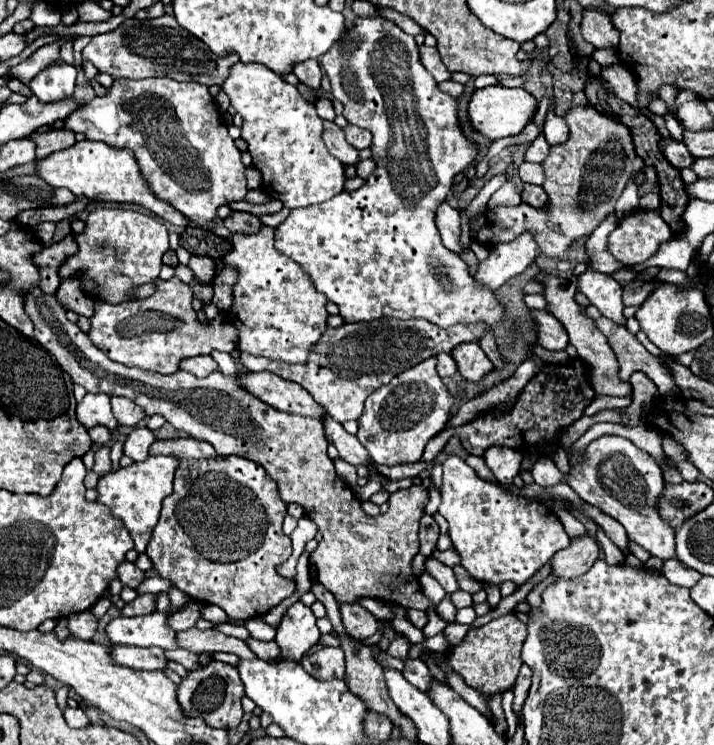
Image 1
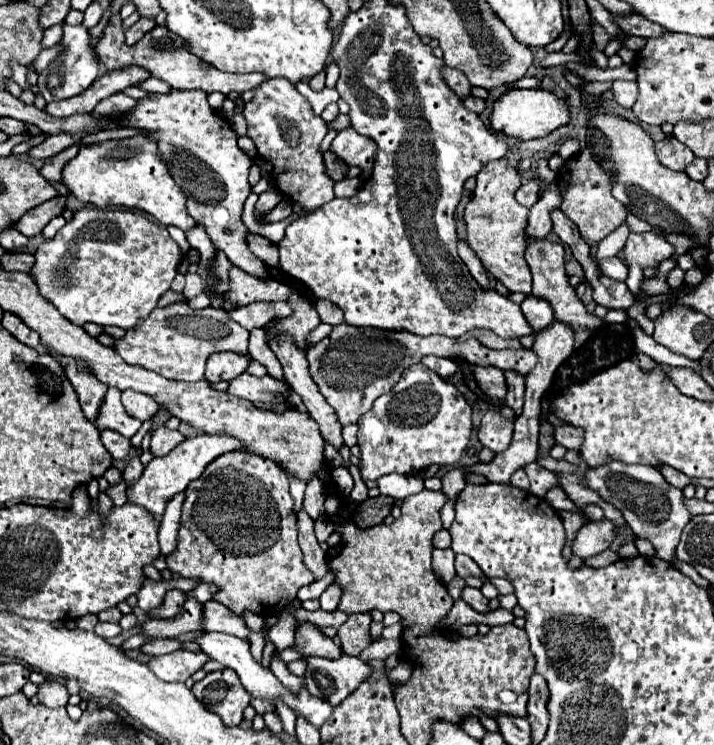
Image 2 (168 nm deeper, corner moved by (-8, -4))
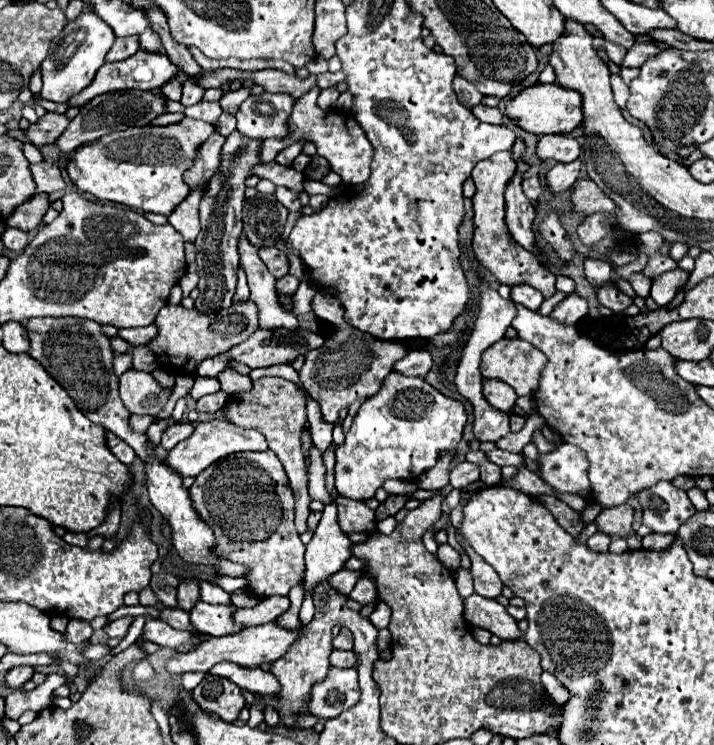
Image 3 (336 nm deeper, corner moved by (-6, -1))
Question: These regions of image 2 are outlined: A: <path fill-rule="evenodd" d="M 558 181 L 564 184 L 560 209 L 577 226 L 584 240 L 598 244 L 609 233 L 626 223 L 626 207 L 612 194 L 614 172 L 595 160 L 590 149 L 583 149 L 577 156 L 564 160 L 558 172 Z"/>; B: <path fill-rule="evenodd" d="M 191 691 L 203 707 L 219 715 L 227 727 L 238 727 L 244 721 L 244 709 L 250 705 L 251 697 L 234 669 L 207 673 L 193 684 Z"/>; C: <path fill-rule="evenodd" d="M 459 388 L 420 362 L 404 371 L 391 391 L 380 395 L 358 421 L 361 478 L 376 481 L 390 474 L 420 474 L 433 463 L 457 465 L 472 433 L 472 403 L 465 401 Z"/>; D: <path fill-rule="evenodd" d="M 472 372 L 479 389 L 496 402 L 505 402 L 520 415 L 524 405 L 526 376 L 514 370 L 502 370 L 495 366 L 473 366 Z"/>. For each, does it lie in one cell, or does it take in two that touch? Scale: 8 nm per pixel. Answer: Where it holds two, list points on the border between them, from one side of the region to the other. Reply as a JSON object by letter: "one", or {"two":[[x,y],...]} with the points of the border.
{"A":"one","B":"one","C":"one","D":{"two":[[504,370],[503,376],[506,393],[503,401]]}}

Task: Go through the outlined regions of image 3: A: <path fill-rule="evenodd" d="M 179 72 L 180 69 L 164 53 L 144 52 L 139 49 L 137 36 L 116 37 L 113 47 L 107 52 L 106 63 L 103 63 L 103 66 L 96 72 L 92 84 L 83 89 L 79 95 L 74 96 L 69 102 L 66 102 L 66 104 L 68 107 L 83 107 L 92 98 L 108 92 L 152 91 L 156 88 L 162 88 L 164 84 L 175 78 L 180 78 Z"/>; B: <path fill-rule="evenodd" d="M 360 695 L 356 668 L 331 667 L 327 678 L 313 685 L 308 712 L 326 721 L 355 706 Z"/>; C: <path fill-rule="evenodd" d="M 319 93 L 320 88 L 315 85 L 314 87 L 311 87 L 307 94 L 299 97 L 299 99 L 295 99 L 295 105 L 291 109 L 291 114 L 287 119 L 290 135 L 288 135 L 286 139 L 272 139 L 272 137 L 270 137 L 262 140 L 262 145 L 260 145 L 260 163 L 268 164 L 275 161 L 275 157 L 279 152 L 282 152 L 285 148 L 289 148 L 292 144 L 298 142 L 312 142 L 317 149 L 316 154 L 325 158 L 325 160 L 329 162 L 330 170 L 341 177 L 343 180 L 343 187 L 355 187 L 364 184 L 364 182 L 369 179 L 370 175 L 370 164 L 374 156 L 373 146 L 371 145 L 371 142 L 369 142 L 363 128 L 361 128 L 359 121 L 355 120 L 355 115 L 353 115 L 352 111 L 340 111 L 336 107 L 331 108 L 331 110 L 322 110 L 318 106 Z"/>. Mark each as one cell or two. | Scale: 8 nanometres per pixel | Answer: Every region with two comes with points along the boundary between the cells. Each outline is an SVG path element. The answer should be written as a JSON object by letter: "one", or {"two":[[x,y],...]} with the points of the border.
{"A":{"two":[[138,49],[129,57],[118,61],[106,62]]},"B":"one","C":"one"}

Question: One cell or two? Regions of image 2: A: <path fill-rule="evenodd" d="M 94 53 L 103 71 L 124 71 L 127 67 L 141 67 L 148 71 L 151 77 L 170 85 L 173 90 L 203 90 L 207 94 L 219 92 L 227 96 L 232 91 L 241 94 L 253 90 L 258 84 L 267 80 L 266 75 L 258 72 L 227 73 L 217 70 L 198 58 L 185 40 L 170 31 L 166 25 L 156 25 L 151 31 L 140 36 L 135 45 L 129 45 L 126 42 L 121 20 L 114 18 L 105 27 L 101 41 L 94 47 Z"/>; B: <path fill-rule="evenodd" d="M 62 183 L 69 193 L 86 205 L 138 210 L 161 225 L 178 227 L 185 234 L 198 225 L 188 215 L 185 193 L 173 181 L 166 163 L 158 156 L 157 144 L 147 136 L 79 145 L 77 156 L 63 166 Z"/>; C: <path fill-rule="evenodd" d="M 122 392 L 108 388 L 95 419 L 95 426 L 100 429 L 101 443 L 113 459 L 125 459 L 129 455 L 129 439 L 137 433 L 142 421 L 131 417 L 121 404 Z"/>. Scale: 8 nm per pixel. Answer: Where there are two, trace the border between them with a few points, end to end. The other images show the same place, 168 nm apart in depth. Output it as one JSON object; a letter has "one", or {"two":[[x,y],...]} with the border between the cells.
{"A":"one","B":"one","C":{"two":[[100,431],[103,429],[116,430],[128,439]]}}

